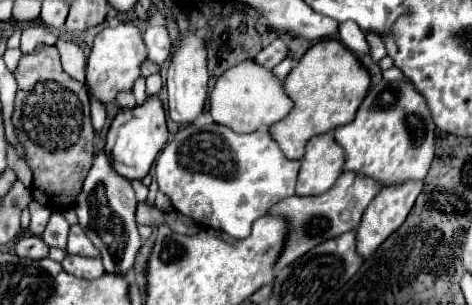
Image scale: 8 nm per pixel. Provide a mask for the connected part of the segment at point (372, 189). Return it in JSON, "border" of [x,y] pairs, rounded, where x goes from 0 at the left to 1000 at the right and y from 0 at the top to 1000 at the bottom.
{"border":[[[748,561],[727,567],[714,600],[684,639],[667,639],[667,646],[638,646],[638,639],[621,639],[600,652],[595,666],[587,666],[587,679],[578,679],[570,698],[595,705],[612,725],[612,790],[604,797],[604,823],[591,843],[587,882],[600,882],[604,869],[612,869],[621,849],[638,843],[642,830],[650,830],[655,816],[672,810],[676,797],[706,784],[731,757],[756,751],[765,705],[773,698],[778,672],[786,666],[786,652],[807,626],[803,600],[778,574],[761,574]]]}

